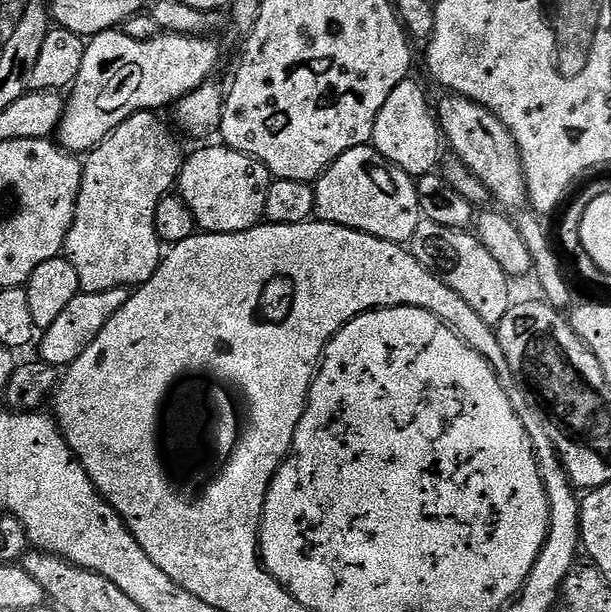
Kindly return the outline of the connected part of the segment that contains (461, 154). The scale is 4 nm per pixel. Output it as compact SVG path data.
M444 94L444 97L441 98L440 100L440 108L438 104L438 123L442 129L443 135L446 137L446 144L448 147L448 144L450 147L453 148L454 151L456 151L456 157L455 159L459 161L459 163L463 164L465 168L468 169L469 172L472 173L473 176L476 176L478 179L480 179L480 184L484 188L485 193L489 197L493 196L494 199L497 200L499 207L503 209L503 211L509 213L509 214L514 214L514 219L516 222L516 225L518 226L518 234L522 234L522 242L526 242L527 248L530 250L530 258L532 259L532 272L534 273L534 277L536 276L536 280L538 283L540 283L540 288L544 293L542 293L543 299L547 301L547 303L551 304L553 308L557 310L564 310L569 307L573 303L572 300L572 288L570 285L568 285L568 280L566 277L564 277L564 272L562 269L560 269L560 260L561 257L558 255L557 249L554 247L552 249L552 244L550 241L548 241L548 232L546 229L544 229L544 224L539 215L531 207L529 207L528 203L528 178L524 174L524 167L522 166L522 158L520 157L520 151L518 150L518 146L516 145L516 139L512 137L510 134L510 130L507 128L507 126L504 125L500 121L498 117L495 116L490 110L486 110L486 106L482 106L478 102L474 102L470 98L466 98L465 96L457 96L455 94Z

